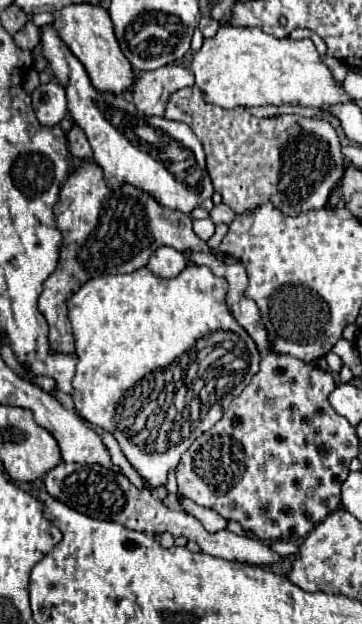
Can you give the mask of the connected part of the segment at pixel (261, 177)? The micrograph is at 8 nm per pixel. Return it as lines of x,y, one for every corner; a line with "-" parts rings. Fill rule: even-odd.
199,87
179,89
169,97
165,107
165,119
181,121
191,127
203,145
207,157
207,173
213,181
213,189
221,193
223,203
229,205
235,215
249,213
259,205
273,203
283,215
301,215
325,207
331,189
343,177
343,155
337,131
325,119
309,119
301,115
281,115
277,119
257,119
245,111
245,107
223,109
205,101
205,93

